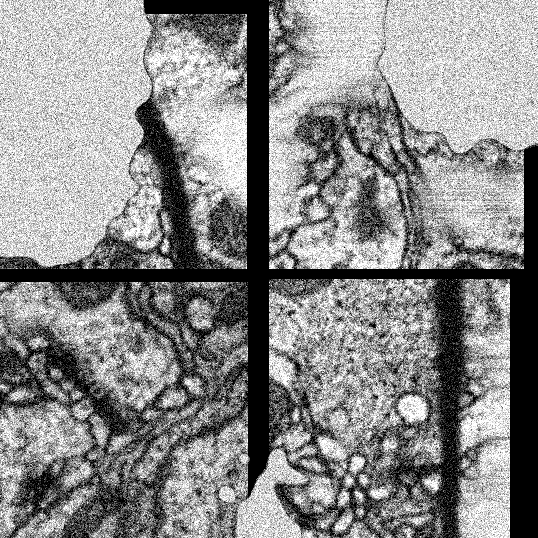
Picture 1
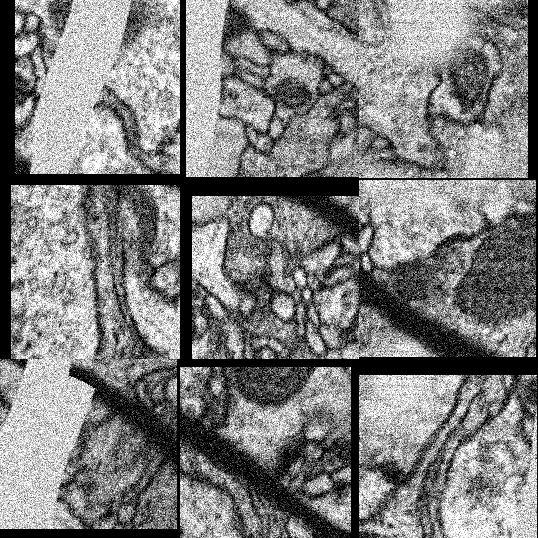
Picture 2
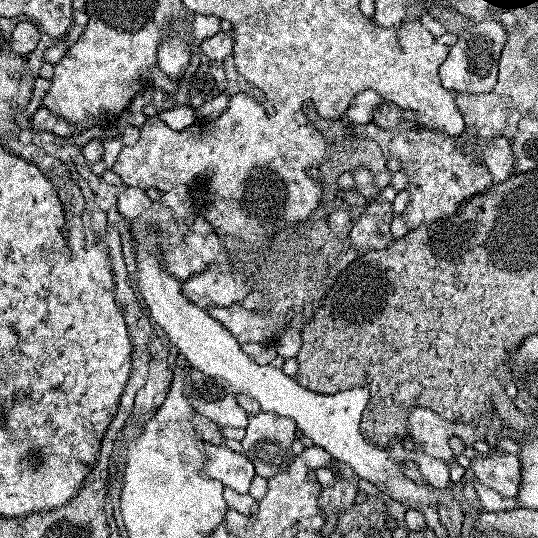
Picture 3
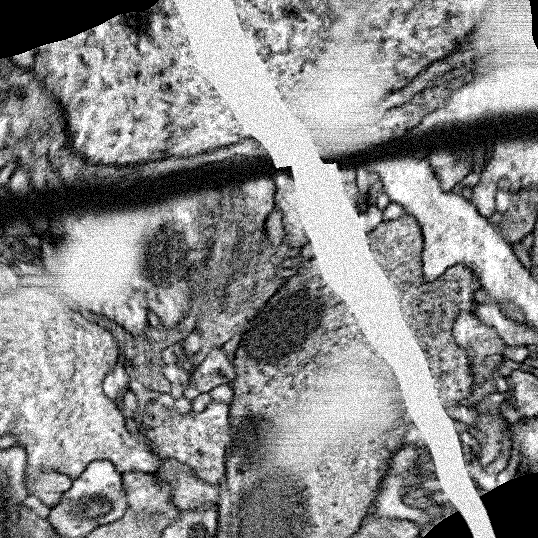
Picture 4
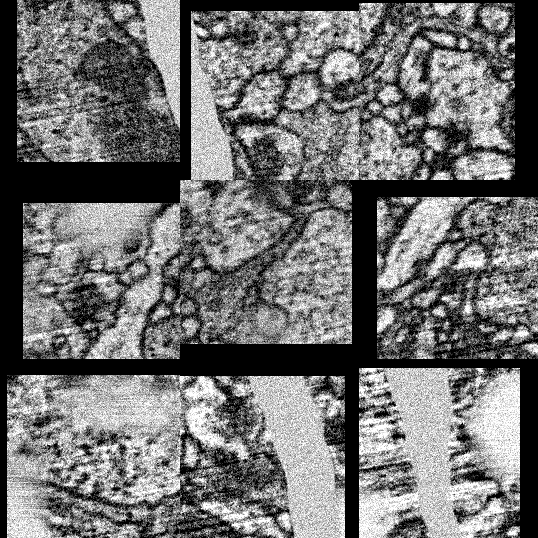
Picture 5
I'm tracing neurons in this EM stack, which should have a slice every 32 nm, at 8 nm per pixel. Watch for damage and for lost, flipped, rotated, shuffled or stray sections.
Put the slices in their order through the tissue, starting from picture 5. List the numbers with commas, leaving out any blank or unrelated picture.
5, 4, 3, 2, 1

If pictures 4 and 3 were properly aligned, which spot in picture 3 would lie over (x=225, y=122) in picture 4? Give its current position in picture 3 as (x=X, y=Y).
(x=87, y=283)

